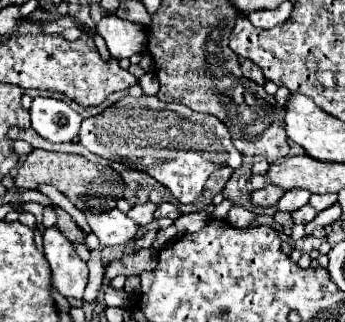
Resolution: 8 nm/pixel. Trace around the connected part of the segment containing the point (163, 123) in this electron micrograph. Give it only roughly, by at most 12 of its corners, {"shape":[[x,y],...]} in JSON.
{"shape":[[158,96],[84,120],[96,156],[150,174],[192,204],[240,168],[218,118]]}

